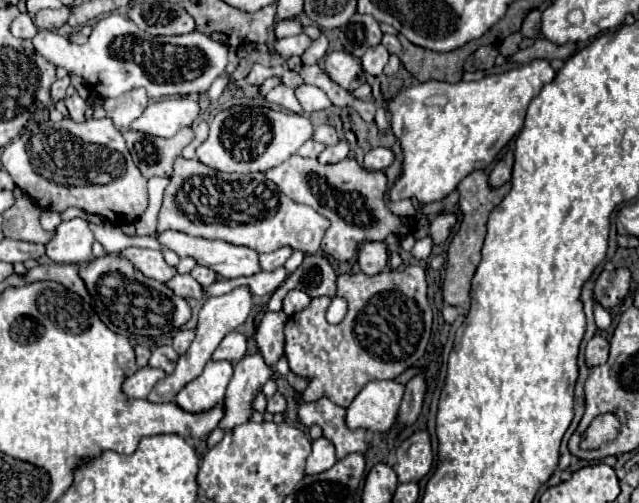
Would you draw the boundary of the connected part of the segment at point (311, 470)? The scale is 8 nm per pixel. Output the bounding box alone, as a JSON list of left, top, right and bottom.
[305,438,337,474]

